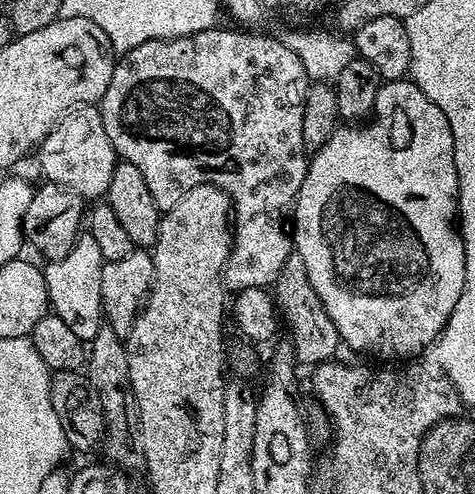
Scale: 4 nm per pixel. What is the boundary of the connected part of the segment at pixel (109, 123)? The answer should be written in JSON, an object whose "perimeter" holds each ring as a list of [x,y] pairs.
{"perimeter":[[[215,27],[193,33],[187,37],[173,37],[170,41],[149,41],[140,43],[140,47],[129,49],[127,53],[117,58],[112,75],[112,83],[108,83],[108,91],[104,91],[100,102],[100,112],[104,119],[104,131],[108,131],[108,139],[112,143],[115,154],[121,160],[132,163],[132,167],[140,170],[148,183],[148,191],[152,191],[152,199],[159,210],[171,209],[192,187],[201,185],[215,185],[230,196],[232,202],[232,248],[230,260],[226,263],[226,276],[224,284],[227,290],[237,291],[244,287],[260,287],[265,289],[273,286],[274,280],[280,275],[280,267],[288,263],[292,252],[292,233],[288,228],[294,212],[294,200],[298,198],[300,187],[306,178],[308,164],[308,151],[304,147],[304,103],[306,90],[312,81],[304,69],[295,51],[289,50],[282,39],[265,37],[262,33],[242,31],[237,33],[234,29]]]}

